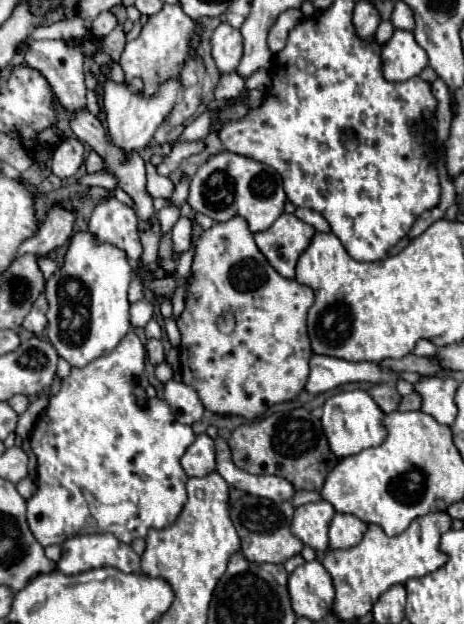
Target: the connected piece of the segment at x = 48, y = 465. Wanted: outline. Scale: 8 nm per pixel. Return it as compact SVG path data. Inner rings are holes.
M127 332L109 354L95 358L83 368L73 366L71 374L61 380L61 390L49 398L49 406L29 438L31 450L37 456L37 492L27 500L27 520L41 546L63 544L67 538L87 532L111 532L119 542L131 544L135 538L145 538L149 528L169 526L169 522L173 522L181 512L181 506L187 500L187 474L179 460L195 440L195 434L191 426L177 422L171 408L159 398L149 400L147 408L137 406L133 378L145 370L145 358L147 352L139 336ZM87 494L95 496L99 502L131 500L137 506L137 514L121 526L113 524L99 528L95 518L89 514Z

